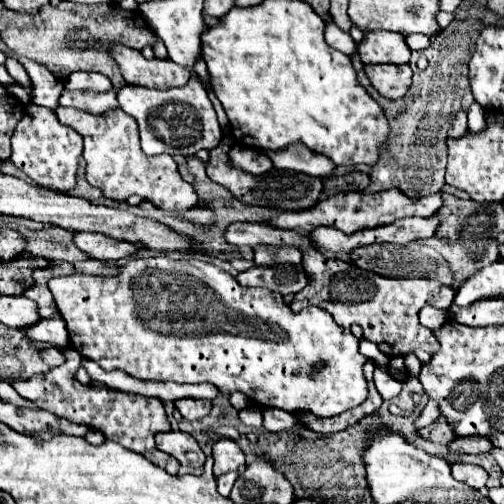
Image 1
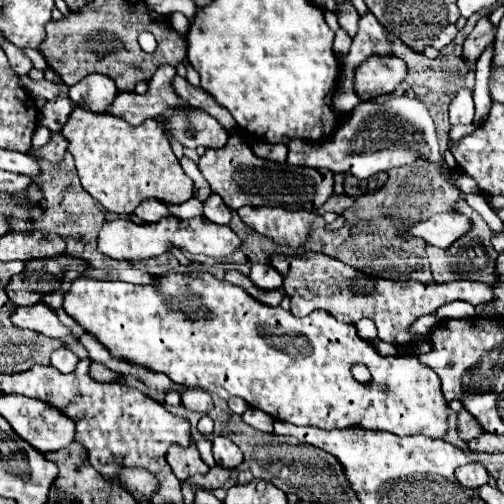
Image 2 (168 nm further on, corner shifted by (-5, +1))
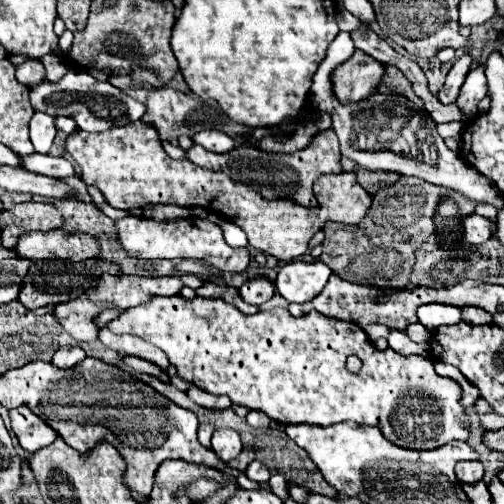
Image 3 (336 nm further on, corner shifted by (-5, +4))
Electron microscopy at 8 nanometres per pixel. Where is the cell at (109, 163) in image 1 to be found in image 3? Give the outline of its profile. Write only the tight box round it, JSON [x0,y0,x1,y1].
[66,120,370,262]

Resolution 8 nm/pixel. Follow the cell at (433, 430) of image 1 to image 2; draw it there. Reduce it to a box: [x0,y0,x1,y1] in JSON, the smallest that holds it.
[458,409,484,441]

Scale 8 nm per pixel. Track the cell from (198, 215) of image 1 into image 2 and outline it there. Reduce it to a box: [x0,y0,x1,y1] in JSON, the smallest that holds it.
[98,217,242,261]

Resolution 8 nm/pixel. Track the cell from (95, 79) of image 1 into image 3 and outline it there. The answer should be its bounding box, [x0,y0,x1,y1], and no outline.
[30,70,144,132]

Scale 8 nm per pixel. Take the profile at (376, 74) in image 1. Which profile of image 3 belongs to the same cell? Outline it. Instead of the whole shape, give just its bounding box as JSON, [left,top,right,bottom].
[332,50,386,102]

